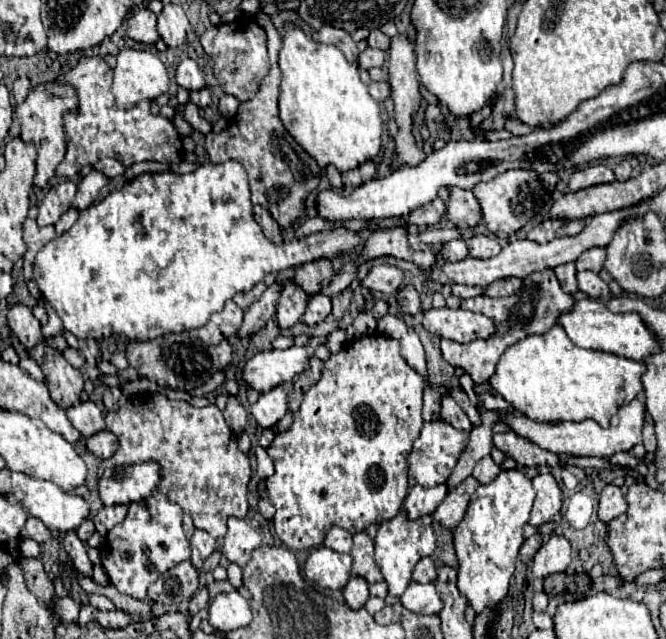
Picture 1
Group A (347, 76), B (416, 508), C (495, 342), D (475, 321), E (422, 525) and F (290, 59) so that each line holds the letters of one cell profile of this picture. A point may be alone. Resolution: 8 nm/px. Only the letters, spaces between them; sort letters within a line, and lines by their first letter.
A F
B
C
D
E

